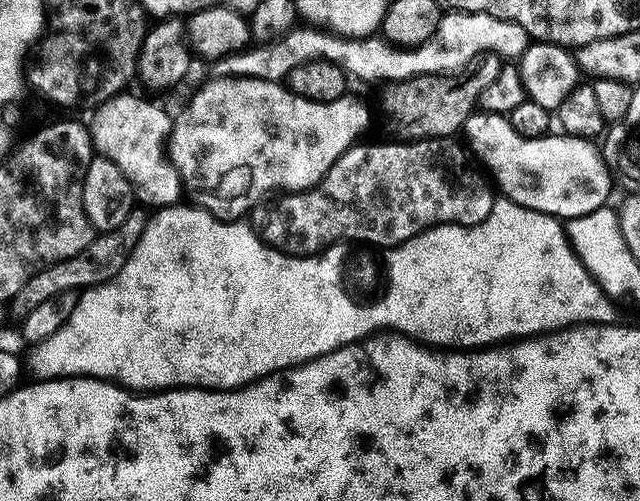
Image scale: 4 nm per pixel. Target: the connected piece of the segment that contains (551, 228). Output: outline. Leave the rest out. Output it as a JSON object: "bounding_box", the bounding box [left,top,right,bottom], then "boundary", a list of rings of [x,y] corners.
{"bounding_box":[27,195,618,391],"boundary":[[[502,195],[494,200],[491,211],[487,215],[487,219],[483,219],[479,223],[475,223],[474,225],[437,225],[435,228],[425,229],[419,236],[412,237],[403,242],[403,244],[399,246],[399,253],[401,253],[401,269],[395,270],[394,273],[390,275],[389,290],[387,290],[374,305],[356,305],[356,303],[349,298],[350,290],[343,280],[343,271],[341,275],[341,264],[345,261],[344,253],[346,246],[344,244],[338,243],[330,245],[328,249],[311,257],[293,257],[290,253],[281,253],[278,249],[272,249],[272,247],[261,239],[260,232],[258,232],[254,226],[252,229],[251,226],[244,225],[246,223],[244,220],[222,219],[216,217],[214,213],[209,213],[206,209],[202,209],[192,203],[166,205],[158,208],[154,213],[157,214],[155,214],[154,217],[152,214],[152,216],[146,220],[143,235],[139,239],[139,243],[135,243],[135,247],[129,251],[127,263],[123,263],[119,275],[115,275],[107,283],[95,285],[91,289],[84,290],[84,292],[78,296],[77,302],[75,303],[75,311],[71,311],[71,315],[63,323],[63,327],[59,327],[59,331],[55,331],[55,335],[51,335],[43,341],[36,342],[36,344],[30,348],[33,350],[29,353],[29,361],[27,357],[27,369],[28,372],[30,369],[30,371],[34,373],[34,378],[42,381],[56,381],[59,377],[99,377],[102,381],[112,381],[130,391],[164,391],[167,389],[241,389],[243,386],[249,385],[253,381],[263,379],[267,375],[278,373],[284,369],[292,369],[295,365],[302,365],[305,361],[327,355],[331,351],[335,351],[344,345],[354,344],[370,335],[376,334],[378,331],[396,331],[406,337],[412,337],[414,341],[426,347],[440,347],[445,351],[476,351],[482,347],[496,346],[498,343],[509,343],[514,339],[532,339],[538,335],[552,333],[558,329],[568,329],[571,325],[607,325],[618,320],[617,313],[613,310],[614,302],[603,290],[601,290],[600,285],[597,284],[597,280],[595,280],[583,267],[583,263],[577,257],[577,252],[575,252],[572,245],[569,244],[569,239],[565,235],[562,222],[551,214],[540,213],[537,210],[529,210],[527,207],[520,206],[519,203],[509,201],[508,198]]]}

